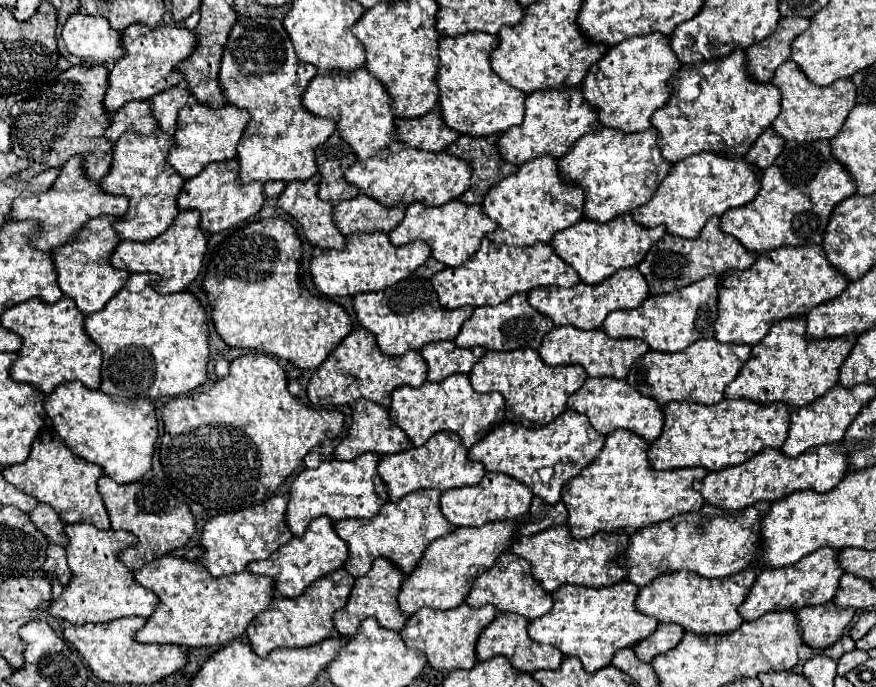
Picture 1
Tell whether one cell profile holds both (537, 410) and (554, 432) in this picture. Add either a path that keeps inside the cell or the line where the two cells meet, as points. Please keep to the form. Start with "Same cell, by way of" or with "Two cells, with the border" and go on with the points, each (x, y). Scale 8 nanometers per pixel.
Two cells, with the border (508, 420), (523, 425), (526, 428), (536, 429), (551, 423), (555, 417), (559, 417), (566, 409)

